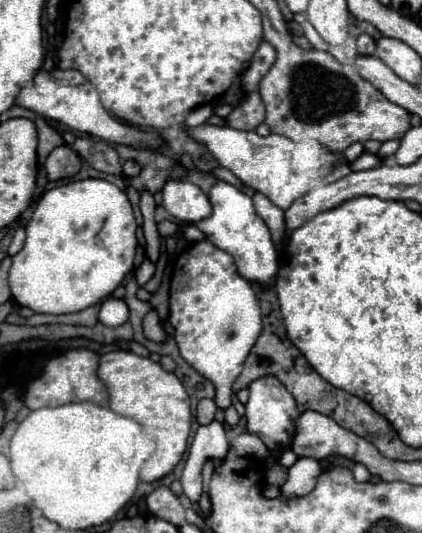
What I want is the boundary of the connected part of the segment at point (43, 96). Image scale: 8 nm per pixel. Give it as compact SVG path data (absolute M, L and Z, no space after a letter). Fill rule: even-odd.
M53 69L53 71L37 71L33 77L33 85L21 89L19 97L17 97L17 105L35 111L37 115L51 119L51 121L59 121L75 131L83 131L89 135L97 135L105 141L111 143L123 143L123 145L135 145L139 147L141 143L147 147L159 147L161 145L161 137L157 133L141 133L131 125L123 125L117 119L113 119L103 105L99 103L99 95L97 89L77 71L73 69Z

